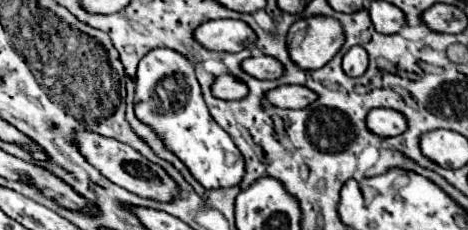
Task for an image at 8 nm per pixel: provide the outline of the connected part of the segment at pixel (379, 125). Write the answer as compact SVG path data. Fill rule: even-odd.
M375 108L367 116L367 128L381 138L397 136L407 130L407 118L393 108Z

